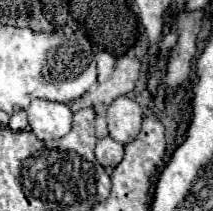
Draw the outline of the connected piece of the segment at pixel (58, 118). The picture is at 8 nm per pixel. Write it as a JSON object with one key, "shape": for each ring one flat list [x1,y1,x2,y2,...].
{"shape":[[33,99,27,109,31,131,41,139,59,139,71,131,71,109,65,103,53,103,45,99]]}

